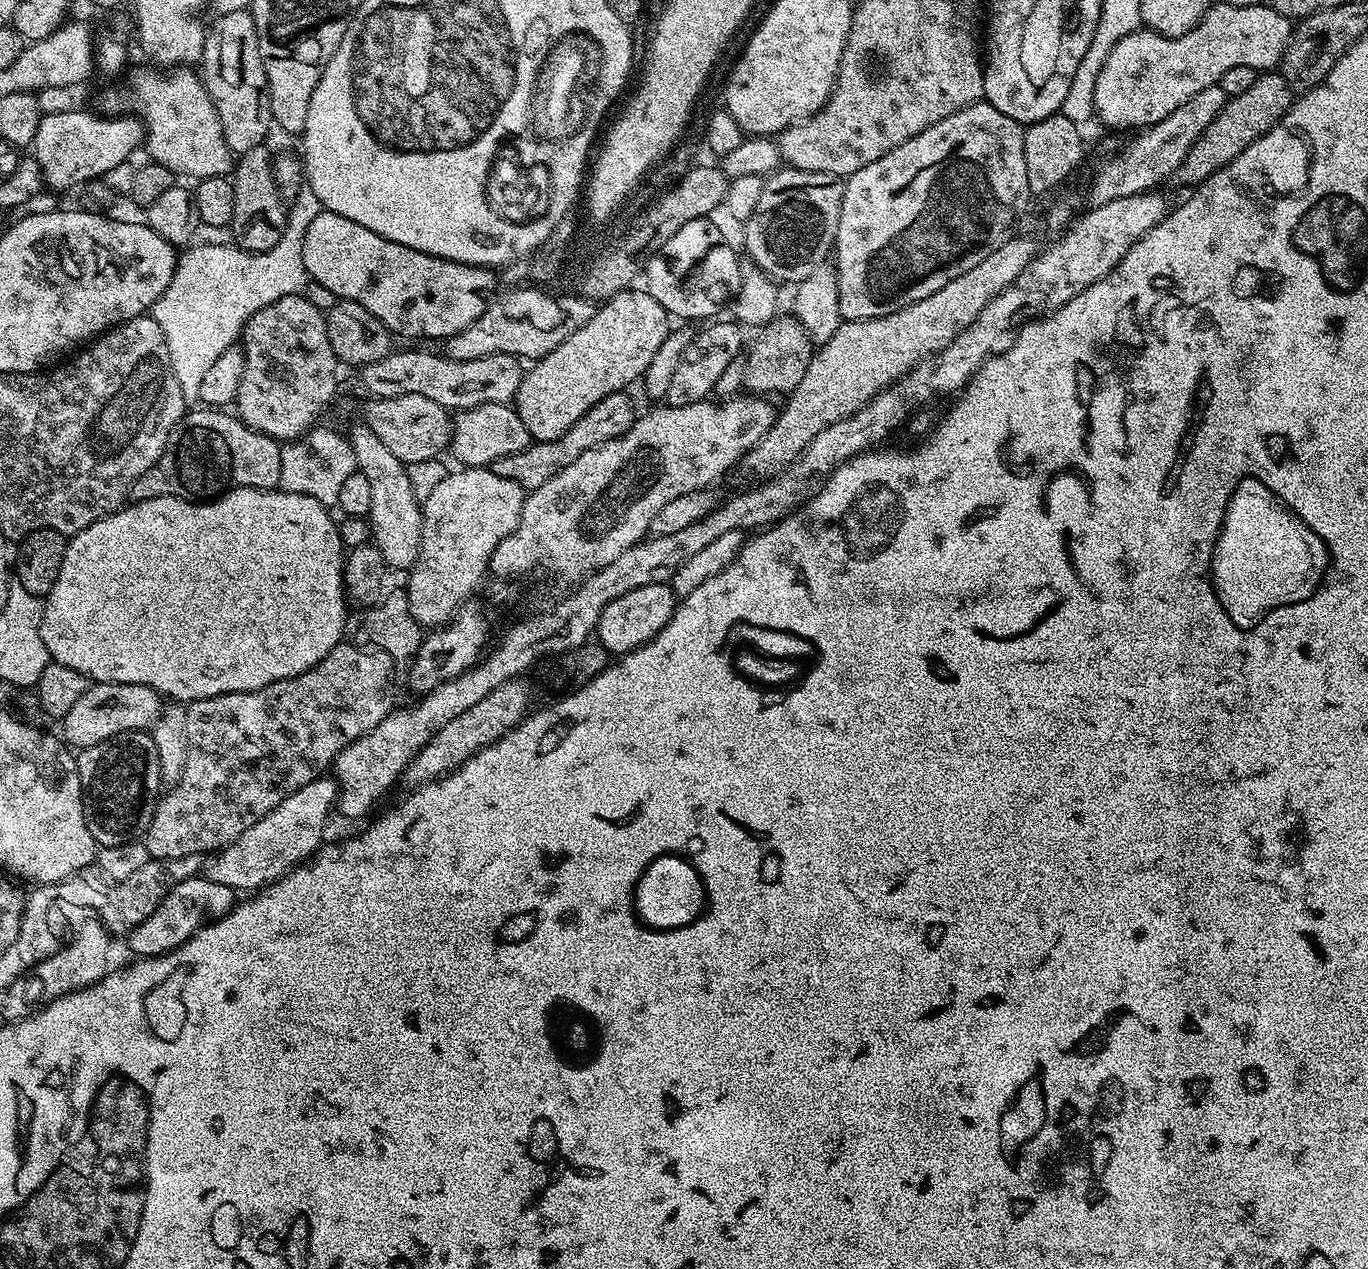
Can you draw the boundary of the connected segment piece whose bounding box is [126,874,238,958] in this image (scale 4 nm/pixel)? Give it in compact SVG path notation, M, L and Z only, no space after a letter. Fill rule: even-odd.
M203 874L188 876L165 894L162 902L158 902L154 914L138 922L138 926L134 926L132 931L127 933L128 948L133 952L131 955L136 958L147 958L173 952L205 924L220 920L234 907L237 900L237 893L230 886L222 886L222 882L214 882Z

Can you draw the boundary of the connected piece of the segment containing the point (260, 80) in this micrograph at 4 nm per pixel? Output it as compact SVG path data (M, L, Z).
M251 11L222 14L207 25L198 65L204 88L216 107L218 122L226 138L226 146L239 154L261 147L268 131L273 131L272 111L268 97L268 83L264 59L258 46L256 27Z

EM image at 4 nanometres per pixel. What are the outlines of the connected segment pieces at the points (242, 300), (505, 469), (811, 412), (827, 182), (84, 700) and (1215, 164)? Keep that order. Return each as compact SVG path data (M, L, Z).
M305 187L298 198L287 209L288 225L284 227L282 238L268 252L243 252L235 243L200 244L197 248L189 247L189 252L179 253L169 285L166 286L158 302L153 304L150 315L162 326L162 334L166 334L168 357L172 363L174 378L178 378L178 386L182 390L185 401L199 401L198 386L202 386L202 378L210 366L218 360L222 350L233 347L241 335L244 323L247 322L262 306L270 306L270 302L278 302L283 296L298 296L310 281L308 264L304 261L304 235L313 231L319 221L322 209L318 202L318 194Z
M627 391L606 394L606 398L602 398L602 402L598 402L594 406L590 406L590 410L586 410L586 414L582 414L582 418L578 418L578 422L574 422L574 426L570 426L570 430L566 430L566 434L562 434L562 438L538 440L514 454L506 454L491 464L492 472L498 474L500 478L510 478L510 482L518 482L518 486L522 486L525 490L542 486L542 482L550 482L550 478L554 478L554 474L562 474L562 470L566 470L566 466L570 466L570 462L582 458L582 454L586 454L586 450L594 450L614 438L626 434L626 430L630 430L630 426L636 421L638 409L628 395Z
M1019 234L1013 235L990 258L982 258L978 266L958 274L942 290L934 290L930 298L922 302L910 302L894 314L882 314L878 318L865 320L844 320L834 330L825 344L819 345L812 353L810 366L802 374L802 382L787 393L788 400L777 411L776 420L766 430L759 442L744 455L743 467L748 467L756 478L775 476L790 466L826 430L842 418L862 410L883 388L889 388L896 380L905 376L913 366L920 364L935 352L941 352L962 334L1002 290L1015 284L1018 274L1030 266L1038 253L1038 246Z
M781 167L764 181L762 198L754 214L743 221L747 259L773 281L798 282L829 259L836 243L838 214L842 210L845 181L834 174Z
M93 683L70 706L70 710L62 717L64 724L63 739L73 749L89 748L98 742L106 742L106 738L116 736L119 732L138 732L151 729L162 711L160 693L144 684L102 684Z
M1264 70L1260 76L1245 92L1233 95L1224 103L1224 109L1206 126L1206 130L1190 146L1190 154L1182 162L1177 170L1175 179L1184 184L1195 186L1201 184L1206 178L1210 178L1222 166L1234 162L1250 142L1262 138L1262 134L1269 132L1280 119L1290 110L1294 99L1294 89L1288 85L1286 78L1279 71Z

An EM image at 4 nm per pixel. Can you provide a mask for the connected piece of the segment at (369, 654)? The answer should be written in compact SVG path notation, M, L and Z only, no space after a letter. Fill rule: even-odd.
M341 642L337 644L334 650L330 650L330 654L326 654L326 658L322 658L322 662L318 662L313 668L298 674L294 678L270 682L270 686L262 686L258 690L250 690L249 692L231 692L230 694L218 694L210 698L193 700L184 708L184 740L188 743L184 769L179 782L175 786L169 787L157 799L154 814L142 833L142 842L146 846L151 859L173 860L187 856L215 854L227 844L233 844L238 837L246 834L246 830L250 830L250 826L254 826L254 822L258 822L266 814L270 814L270 810L274 806L278 806L278 802L282 802L290 794L302 790L302 786L321 779L327 773L324 771L327 768L329 771L333 767L336 755L347 744L352 744L370 730L374 730L374 726L378 726L378 722L382 722L382 718L388 716L394 707L392 692L388 689L388 679L392 676L392 668L394 669L394 662L390 658L390 654L369 650L356 642L351 643Z

